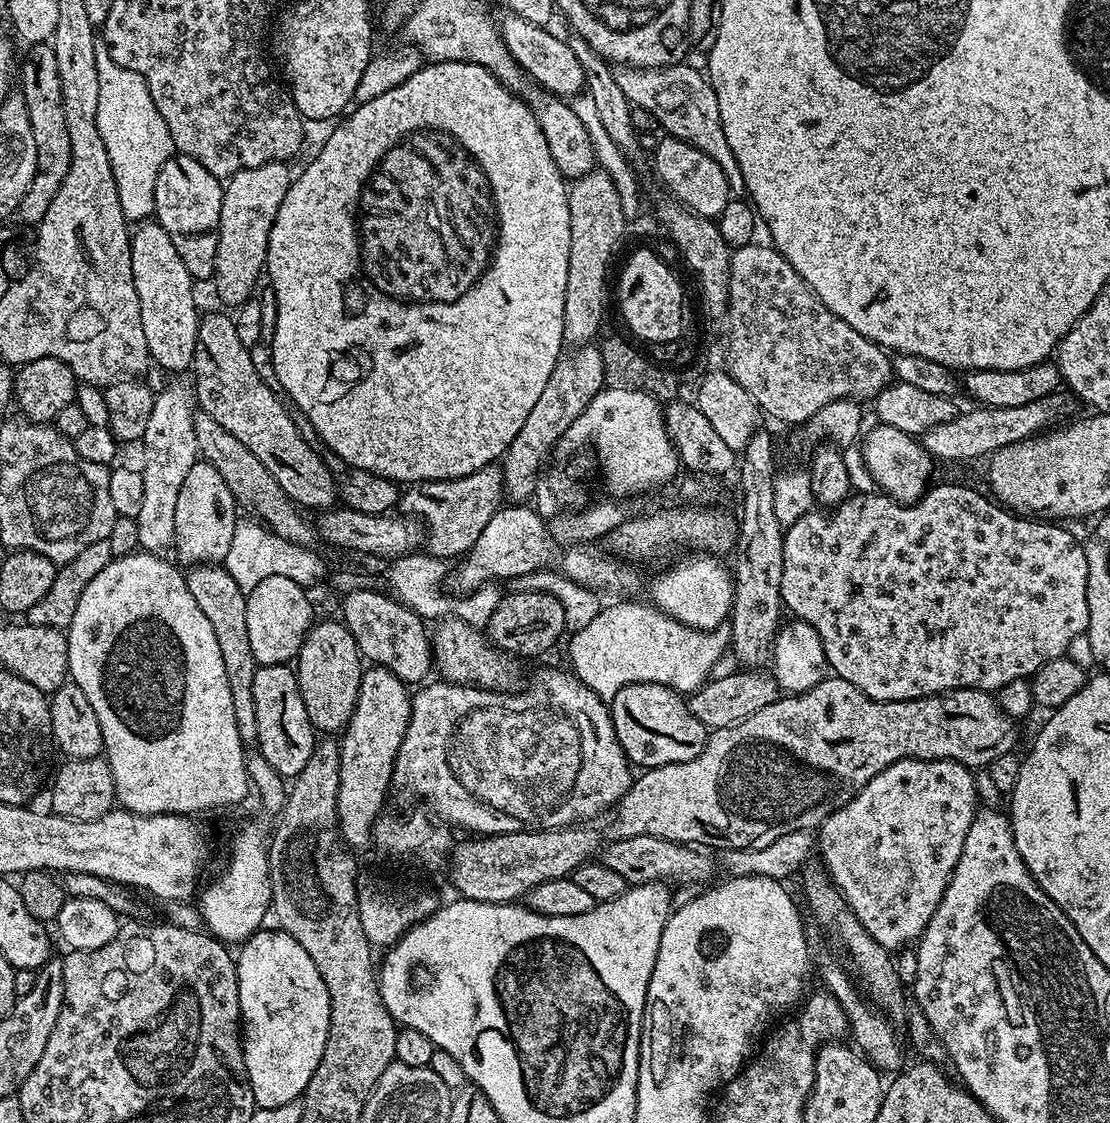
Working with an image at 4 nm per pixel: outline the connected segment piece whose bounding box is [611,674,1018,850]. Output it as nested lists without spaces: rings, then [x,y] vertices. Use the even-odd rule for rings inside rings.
[[[828,674],[810,690],[781,695],[770,706],[762,706],[762,710],[750,714],[750,718],[729,728],[715,729],[709,735],[706,746],[702,750],[702,754],[698,754],[698,758],[690,758],[690,762],[674,762],[666,766],[641,771],[628,787],[628,793],[620,799],[619,804],[615,805],[616,821],[612,824],[611,835],[616,838],[657,836],[679,844],[703,846],[708,850],[717,850],[716,848],[768,848],[775,840],[783,841],[791,831],[819,829],[821,822],[835,808],[846,806],[846,802],[850,802],[857,796],[862,790],[862,786],[866,786],[866,782],[870,782],[870,778],[874,778],[882,770],[886,770],[886,766],[899,760],[953,760],[959,764],[965,764],[967,768],[973,770],[987,769],[988,765],[994,762],[994,758],[1011,752],[1017,747],[1015,745],[1016,728],[1018,728],[1017,721],[1011,720],[1002,710],[1002,706],[998,706],[995,695],[982,688],[955,688],[953,692],[941,692],[935,696],[923,696],[917,700],[882,701],[862,694],[862,690],[858,690],[858,686],[846,682],[840,676]]]

